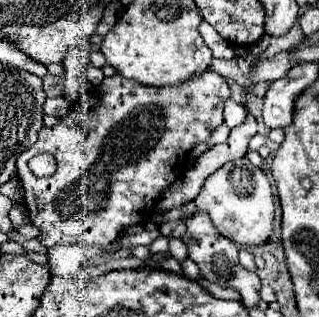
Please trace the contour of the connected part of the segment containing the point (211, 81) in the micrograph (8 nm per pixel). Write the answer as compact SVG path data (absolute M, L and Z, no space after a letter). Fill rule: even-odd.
M205 70L181 86L163 88L143 86L119 74L105 78L95 92L83 98L57 126L43 126L37 142L17 158L17 178L25 190L29 222L41 230L39 242L45 248L59 244L107 246L115 242L125 228L147 222L159 194L187 168L191 146L205 142L211 132L223 124L223 104L227 98L229 86L215 70ZM41 152L53 154L57 162L55 174L47 178L37 178L27 166L27 162Z

